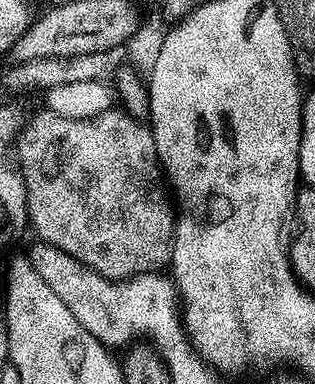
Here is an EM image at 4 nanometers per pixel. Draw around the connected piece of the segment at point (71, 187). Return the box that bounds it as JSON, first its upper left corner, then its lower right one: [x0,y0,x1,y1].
[17,110,176,280]

